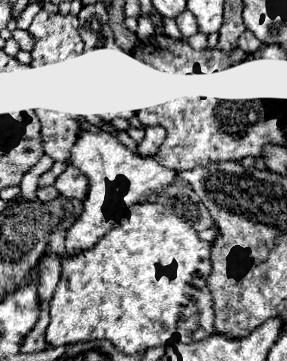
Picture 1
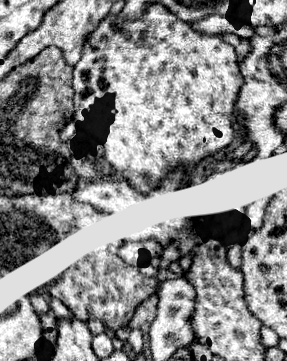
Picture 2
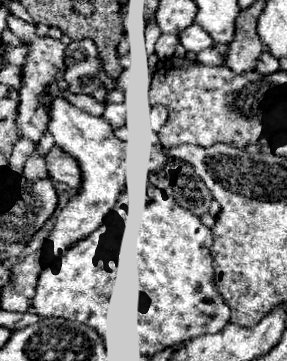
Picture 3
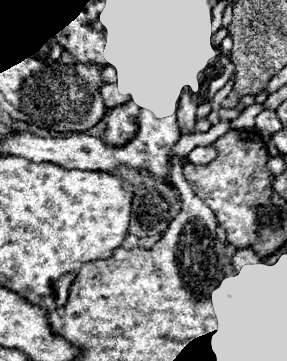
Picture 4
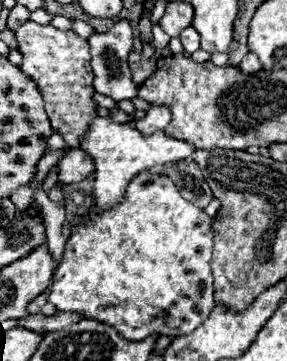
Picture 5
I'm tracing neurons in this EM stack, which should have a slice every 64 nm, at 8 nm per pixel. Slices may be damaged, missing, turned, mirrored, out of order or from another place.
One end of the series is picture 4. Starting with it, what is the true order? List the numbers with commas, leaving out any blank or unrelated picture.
4, 3, 1, 5, 2

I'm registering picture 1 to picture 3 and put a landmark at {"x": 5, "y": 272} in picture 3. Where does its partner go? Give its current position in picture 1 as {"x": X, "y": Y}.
{"x": 17, "y": 313}

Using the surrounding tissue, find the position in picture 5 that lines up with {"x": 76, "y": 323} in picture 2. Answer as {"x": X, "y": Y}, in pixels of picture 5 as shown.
{"x": 216, "y": 54}

